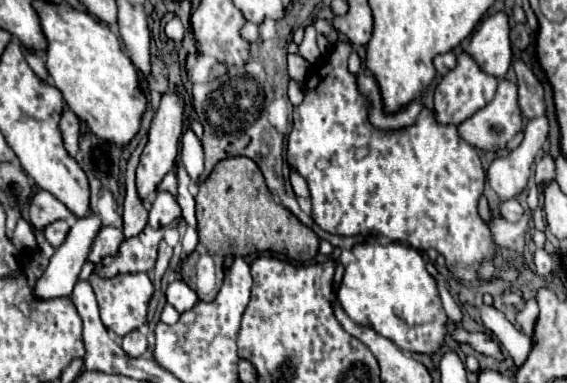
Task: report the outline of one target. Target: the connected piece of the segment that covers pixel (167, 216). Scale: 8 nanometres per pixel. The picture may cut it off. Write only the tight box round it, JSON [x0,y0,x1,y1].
[148,191,182,229]

